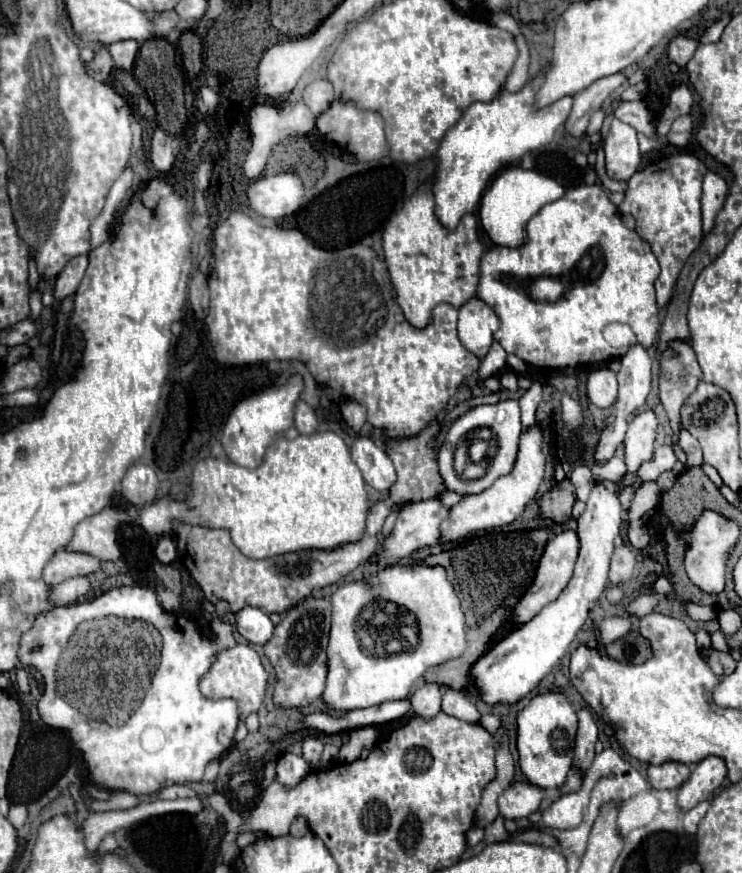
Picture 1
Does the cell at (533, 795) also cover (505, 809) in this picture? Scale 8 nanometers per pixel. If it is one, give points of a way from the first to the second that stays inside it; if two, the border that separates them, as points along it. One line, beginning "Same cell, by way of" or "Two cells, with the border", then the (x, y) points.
Same cell, by way of (514, 811)

